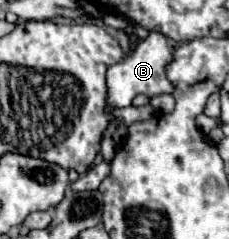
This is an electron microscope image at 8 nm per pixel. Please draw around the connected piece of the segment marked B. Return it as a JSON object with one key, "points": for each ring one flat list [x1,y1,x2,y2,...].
{"points":[[151,32,145,40,141,40,137,44,137,48,129,56,125,56,119,64,115,64,107,70,107,106,105,106,105,110,113,112,117,108,131,106,131,100,137,94,145,94,149,98,159,96,159,94,171,94,173,84,167,78,169,60,173,60,173,48,169,46,167,38,159,32]]}

